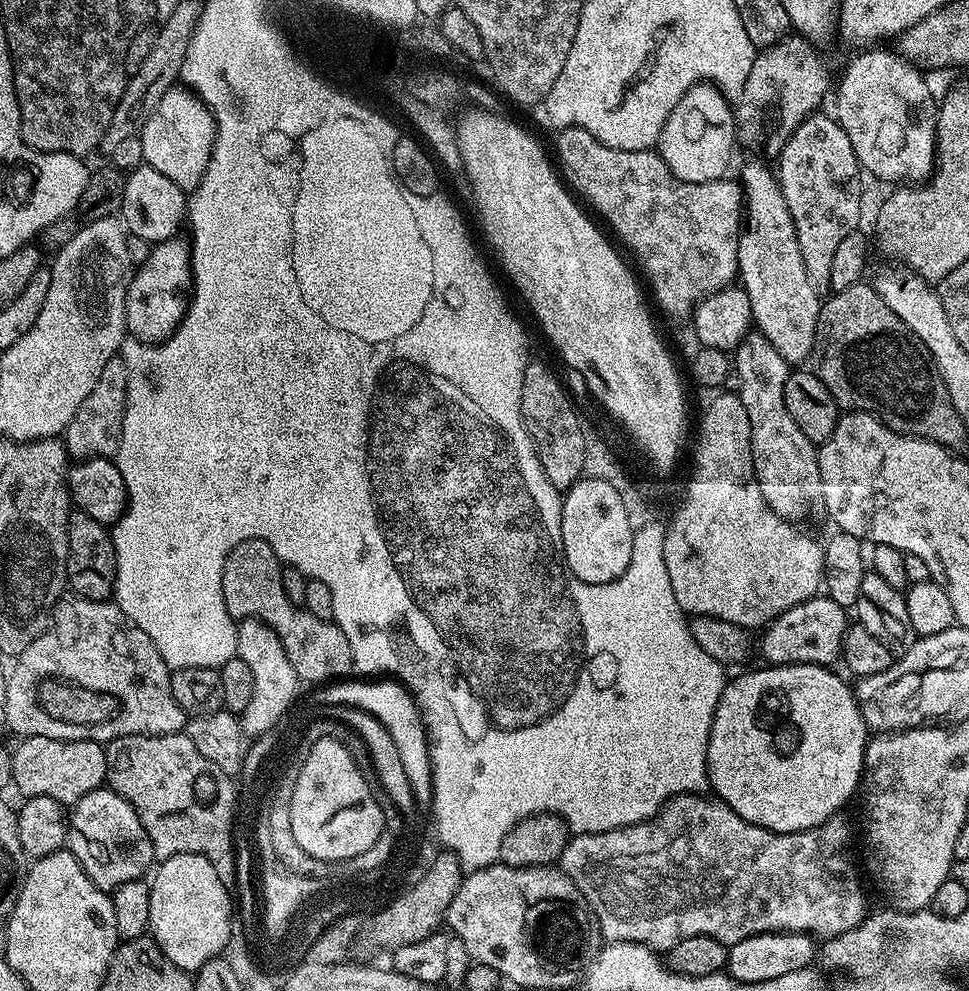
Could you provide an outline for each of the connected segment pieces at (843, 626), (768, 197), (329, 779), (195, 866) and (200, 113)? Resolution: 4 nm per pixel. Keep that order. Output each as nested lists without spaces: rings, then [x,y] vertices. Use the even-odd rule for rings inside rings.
[[[817,594],[811,600],[786,610],[786,614],[782,614],[777,620],[773,620],[771,624],[767,625],[762,632],[764,637],[761,640],[759,637],[758,652],[761,652],[768,659],[765,661],[772,666],[782,664],[835,665],[840,655],[840,647],[844,641],[844,632],[848,629],[850,623],[849,617],[844,616],[847,616],[846,610],[842,606],[838,606],[838,602],[831,600],[827,594]]]
[[[755,159],[746,161],[738,175],[744,193],[742,231],[736,259],[738,280],[750,298],[753,325],[763,336],[770,338],[770,346],[782,354],[789,366],[800,366],[812,355],[822,296],[816,285],[810,282],[810,274],[806,274],[794,218],[790,218],[777,173],[773,169],[771,172],[763,159]]]
[[[334,738],[320,740],[316,748],[308,756],[308,764],[304,764],[303,770],[298,773],[297,781],[294,782],[293,797],[290,798],[290,825],[294,832],[294,839],[314,858],[324,860],[346,860],[363,854],[369,846],[379,844],[385,835],[384,811],[376,800],[376,792],[371,788],[369,777],[358,770],[356,760]]]
[[[176,856],[169,860],[159,861],[150,883],[150,922],[148,932],[150,938],[178,966],[183,972],[194,974],[206,962],[210,962],[214,957],[221,955],[224,947],[232,940],[232,906],[234,910],[234,900],[228,897],[228,888],[224,885],[224,880],[220,877],[219,867],[215,863],[204,864],[200,856]]]
[[[173,86],[162,94],[162,102],[154,106],[150,118],[139,130],[143,163],[166,174],[170,182],[179,188],[194,190],[202,182],[206,166],[212,157],[216,141],[216,119],[211,110],[196,97],[196,93],[184,86]]]

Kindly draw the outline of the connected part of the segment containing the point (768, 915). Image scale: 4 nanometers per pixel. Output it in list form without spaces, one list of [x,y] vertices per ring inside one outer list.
[[[677,794],[661,808],[657,816],[651,816],[641,824],[615,828],[609,832],[582,832],[573,835],[562,850],[558,867],[570,877],[574,886],[578,886],[578,890],[592,907],[592,914],[600,925],[601,937],[610,944],[634,942],[644,944],[647,948],[655,948],[657,952],[664,954],[668,949],[678,946],[678,942],[695,936],[709,936],[725,946],[737,944],[742,942],[742,938],[750,938],[763,932],[807,932],[813,938],[831,938],[846,934],[846,930],[854,930],[870,912],[868,896],[864,893],[864,884],[856,873],[856,860],[852,857],[852,832],[848,829],[847,822],[840,819],[844,818],[833,818],[822,822],[822,826],[814,826],[801,832],[771,832],[738,818],[738,814],[734,814],[734,810],[730,810],[730,806],[726,806],[719,798],[708,794]]]

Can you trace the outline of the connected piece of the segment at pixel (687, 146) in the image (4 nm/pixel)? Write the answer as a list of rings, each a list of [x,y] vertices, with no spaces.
[[[711,82],[696,84],[674,106],[662,134],[658,151],[660,157],[670,166],[672,173],[682,182],[701,184],[719,180],[725,175],[732,160],[732,147],[737,147],[736,114],[727,96]]]

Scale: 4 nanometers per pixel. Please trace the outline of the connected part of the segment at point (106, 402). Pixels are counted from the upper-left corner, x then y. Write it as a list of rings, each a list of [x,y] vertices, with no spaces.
[[[117,354],[106,362],[98,382],[94,382],[94,390],[86,394],[86,402],[78,406],[78,414],[70,418],[67,428],[62,433],[64,447],[73,461],[89,460],[95,456],[115,457],[120,445],[122,422],[126,410],[126,366]]]

